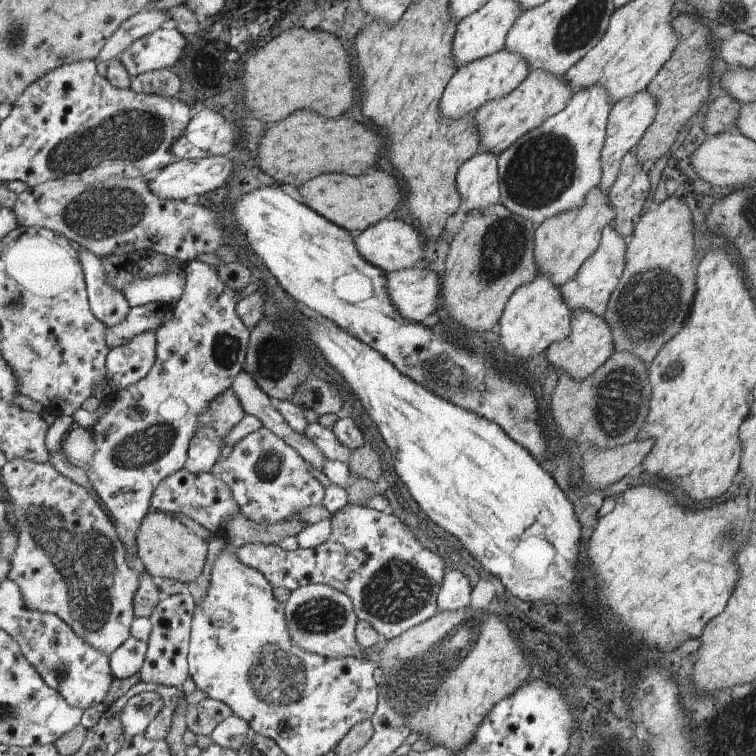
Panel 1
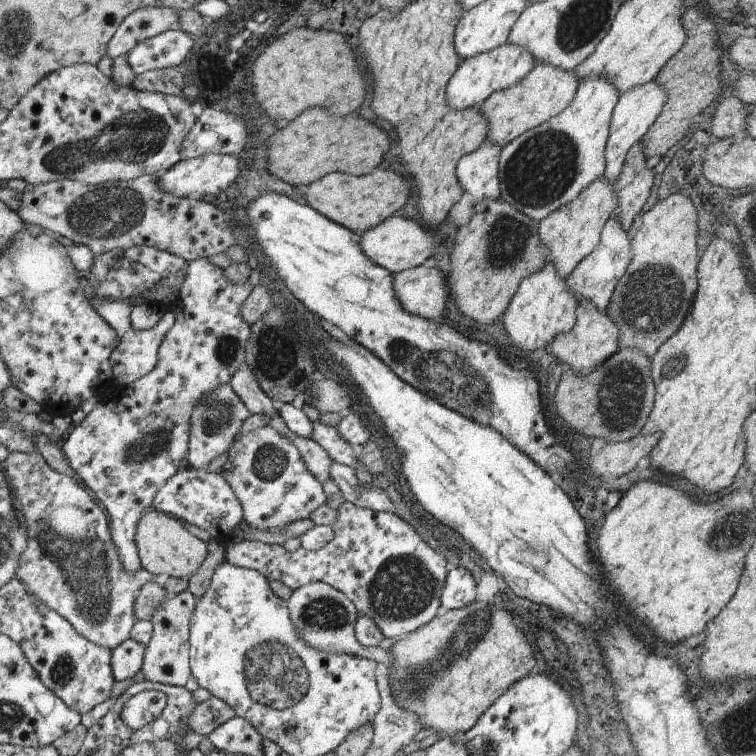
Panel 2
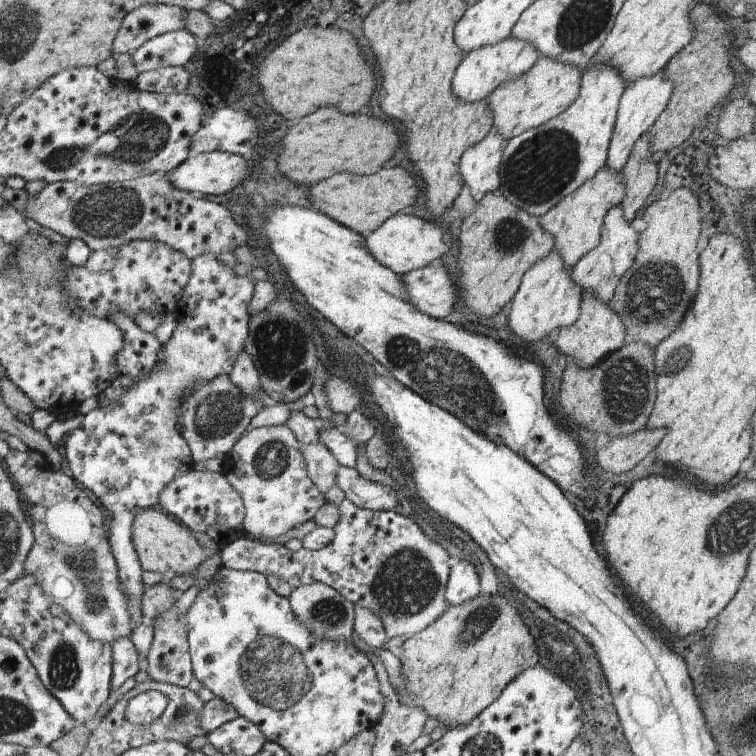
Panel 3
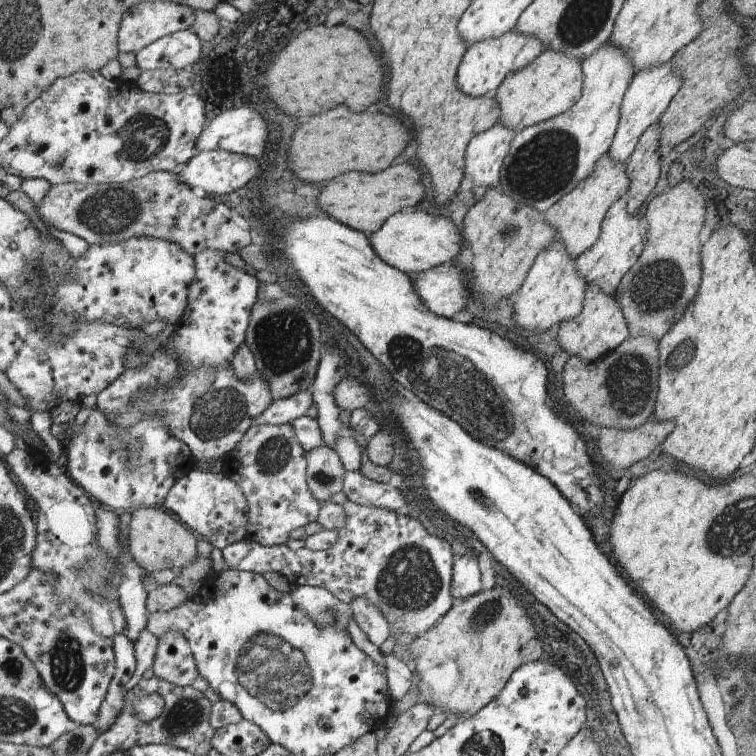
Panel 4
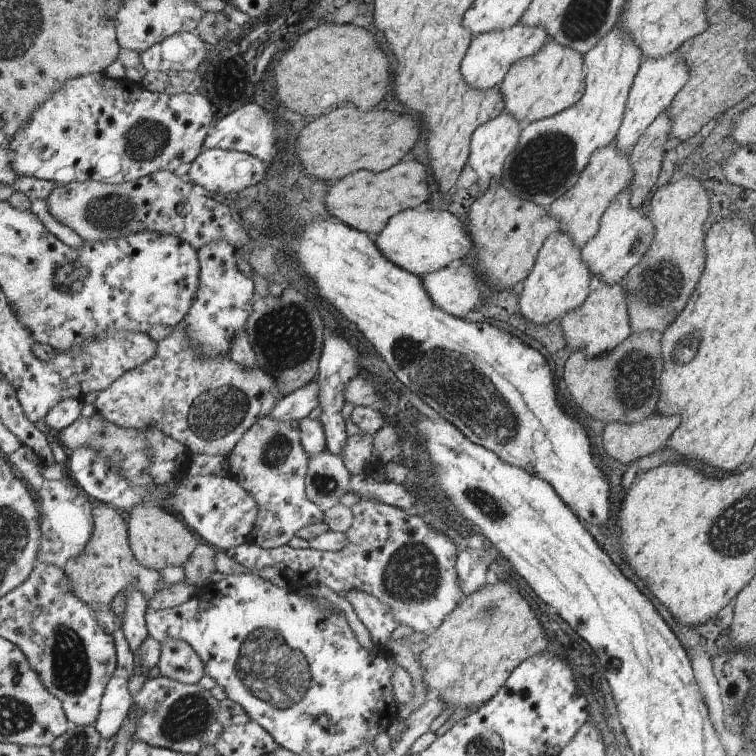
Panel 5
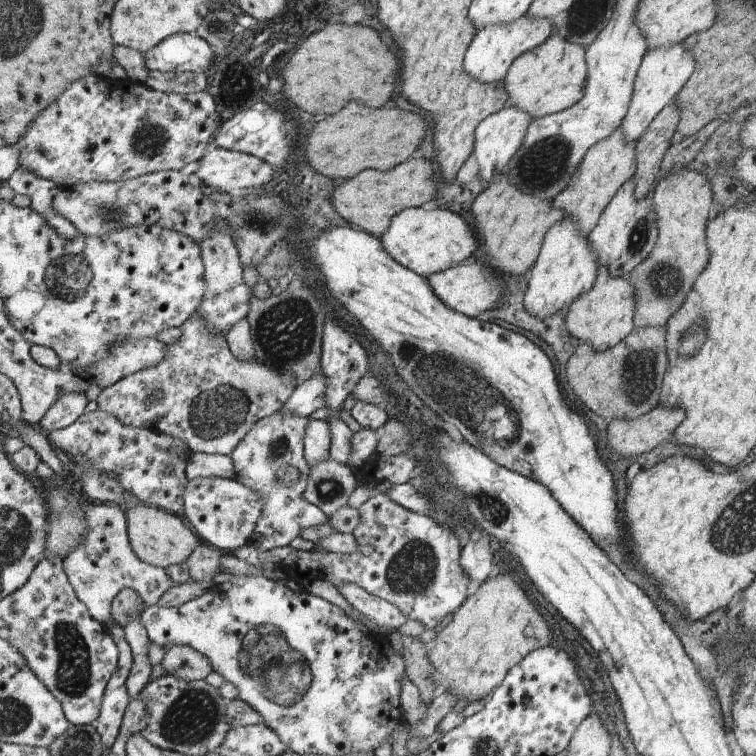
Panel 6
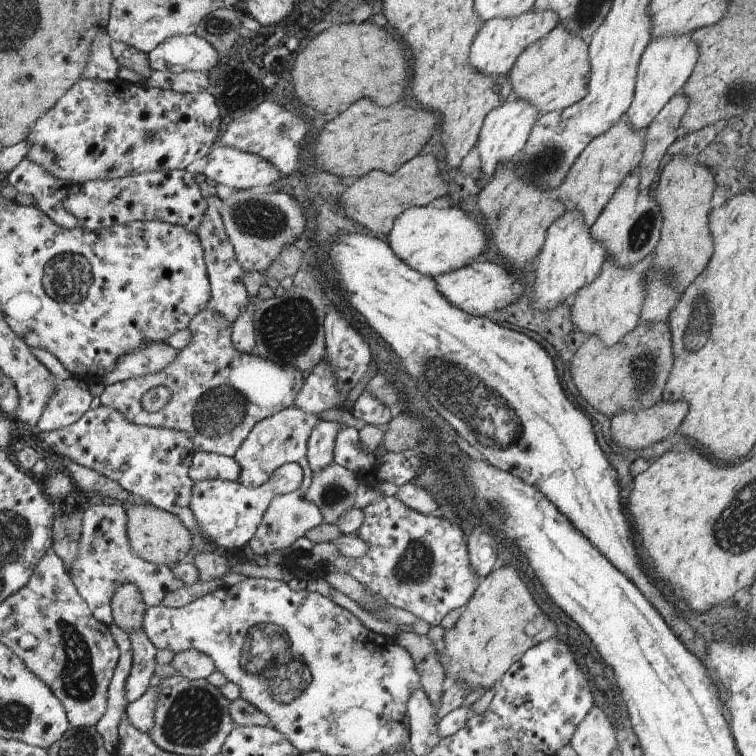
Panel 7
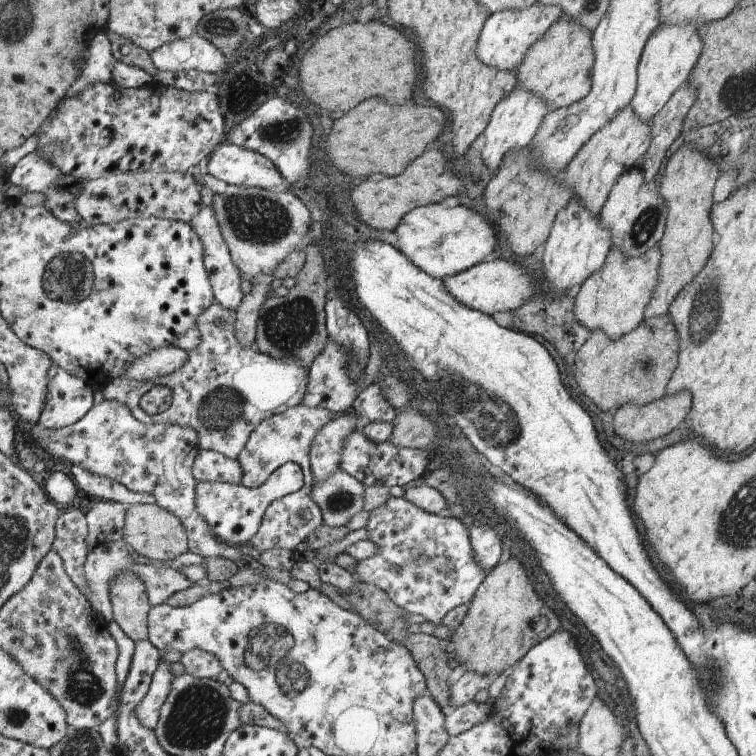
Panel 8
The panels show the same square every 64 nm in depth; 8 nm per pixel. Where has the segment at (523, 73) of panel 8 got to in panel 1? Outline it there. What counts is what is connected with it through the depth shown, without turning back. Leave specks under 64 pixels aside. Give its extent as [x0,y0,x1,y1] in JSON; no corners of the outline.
[474,70,573,157]

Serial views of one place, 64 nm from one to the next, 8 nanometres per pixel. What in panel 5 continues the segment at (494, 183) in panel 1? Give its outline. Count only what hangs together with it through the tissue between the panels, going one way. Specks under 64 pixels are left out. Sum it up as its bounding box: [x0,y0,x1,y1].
[468,109,527,191]

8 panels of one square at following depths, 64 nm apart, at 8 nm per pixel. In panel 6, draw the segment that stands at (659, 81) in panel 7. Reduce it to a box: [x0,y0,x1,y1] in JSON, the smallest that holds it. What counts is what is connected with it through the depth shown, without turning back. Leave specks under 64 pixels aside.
[622,42,696,142]

